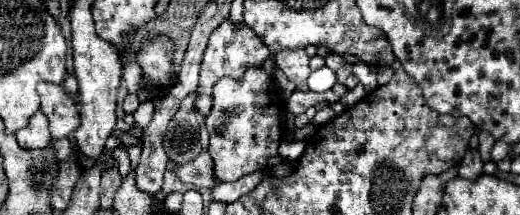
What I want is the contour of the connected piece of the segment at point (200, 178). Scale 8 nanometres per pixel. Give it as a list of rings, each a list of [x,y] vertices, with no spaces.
[[[202,152],[198,160],[192,160],[188,164],[176,164],[176,172],[182,182],[194,184],[194,188],[214,188],[220,184],[220,180],[214,180],[214,162],[210,160],[208,152]]]

